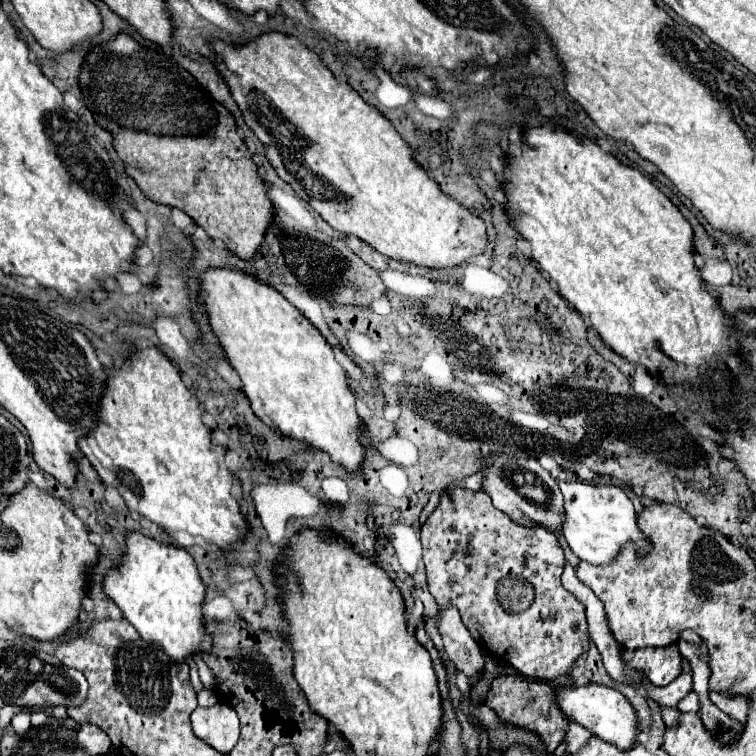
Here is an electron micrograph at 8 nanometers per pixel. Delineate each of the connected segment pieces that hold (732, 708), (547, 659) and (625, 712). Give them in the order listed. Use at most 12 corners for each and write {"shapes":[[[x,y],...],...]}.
{"shapes":[[[709,692],[713,704],[739,722],[749,714],[749,702],[745,698],[723,700]],[[447,488],[429,592],[523,676],[571,674],[585,606],[555,534]],[[587,684],[557,690],[559,708],[627,752],[639,720],[617,690]]]}

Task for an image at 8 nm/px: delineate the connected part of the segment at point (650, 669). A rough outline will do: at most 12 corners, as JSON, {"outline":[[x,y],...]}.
{"outline":[[677,646],[621,652],[655,686],[681,672]]}

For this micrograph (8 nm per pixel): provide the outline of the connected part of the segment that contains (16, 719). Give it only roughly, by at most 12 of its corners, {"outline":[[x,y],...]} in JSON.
{"outline":[[29,712],[13,716],[11,726],[19,732],[29,732]]}

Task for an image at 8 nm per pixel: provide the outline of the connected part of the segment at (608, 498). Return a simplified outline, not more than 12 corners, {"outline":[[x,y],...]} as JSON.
{"outline":[[559,482],[563,536],[591,564],[651,542],[617,486]]}

